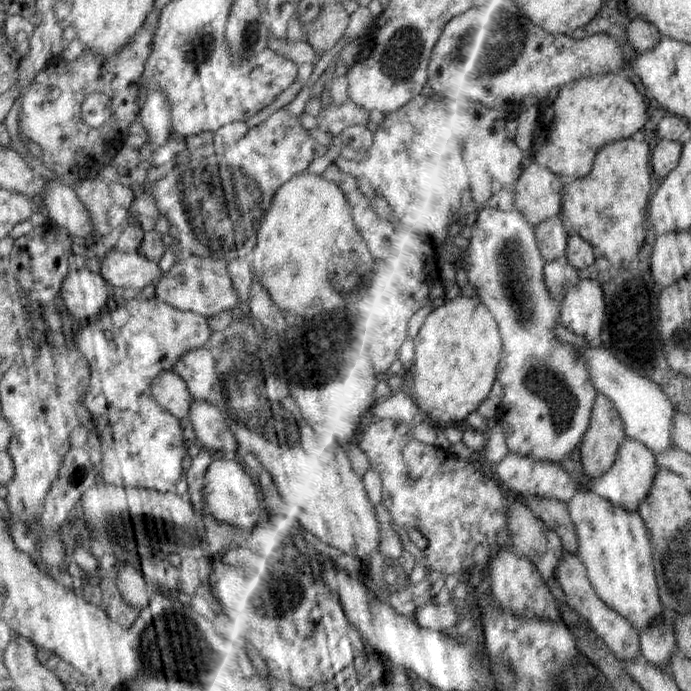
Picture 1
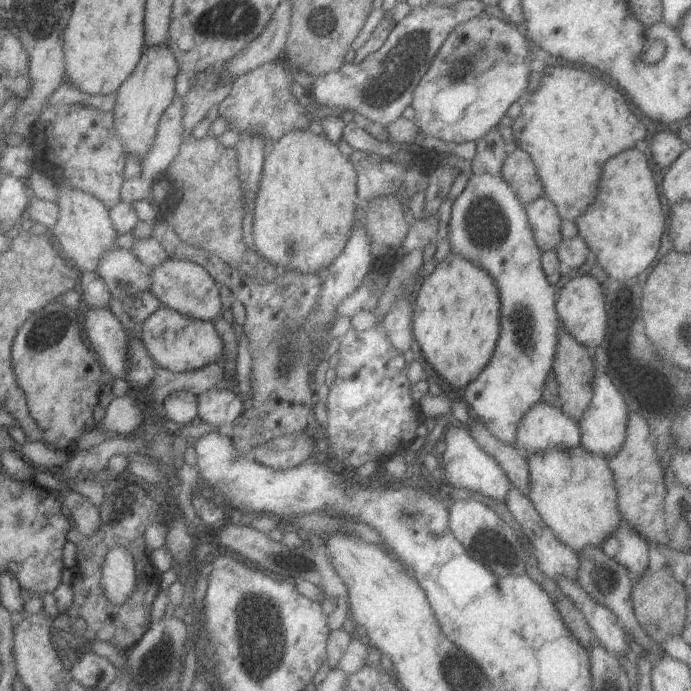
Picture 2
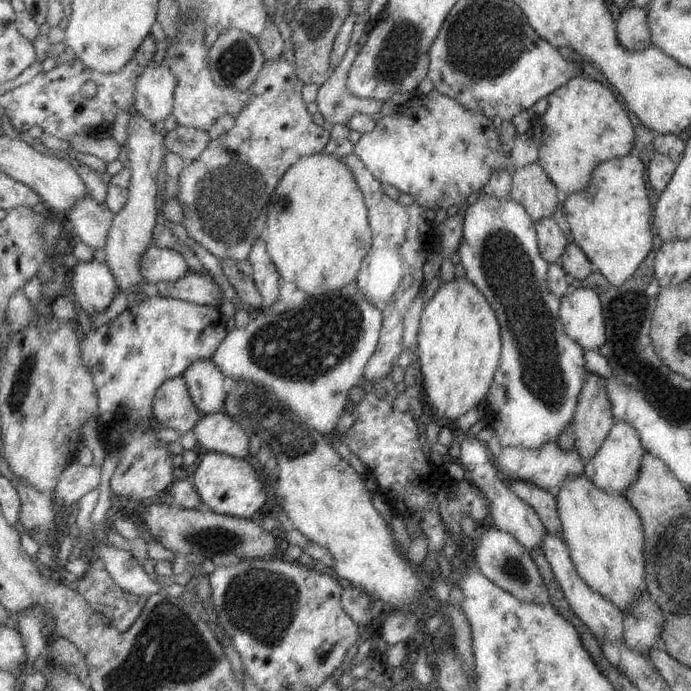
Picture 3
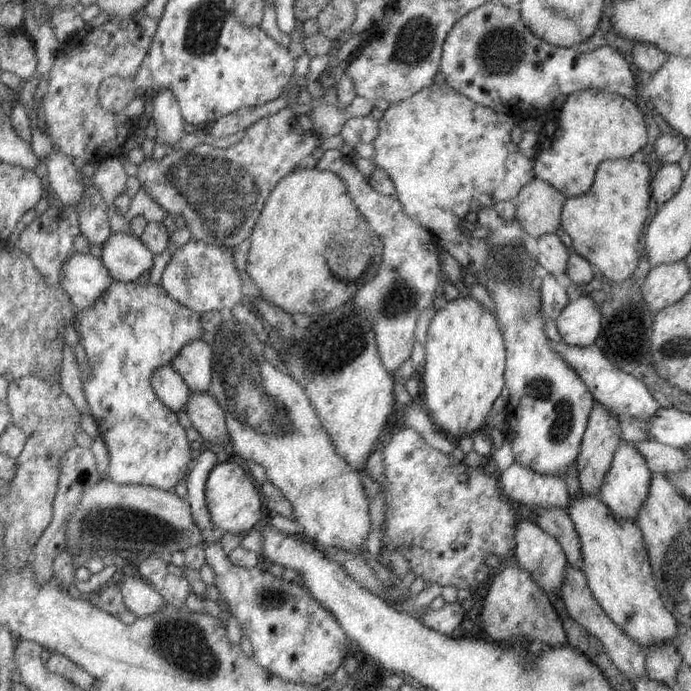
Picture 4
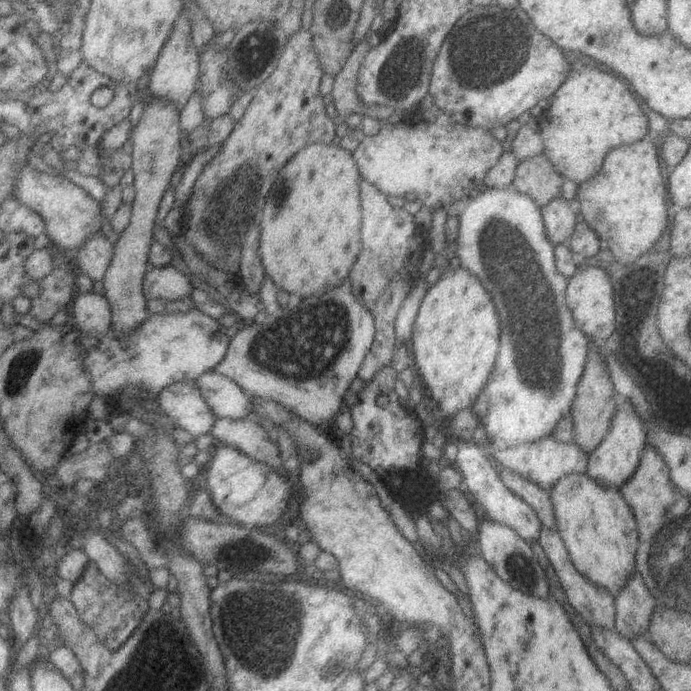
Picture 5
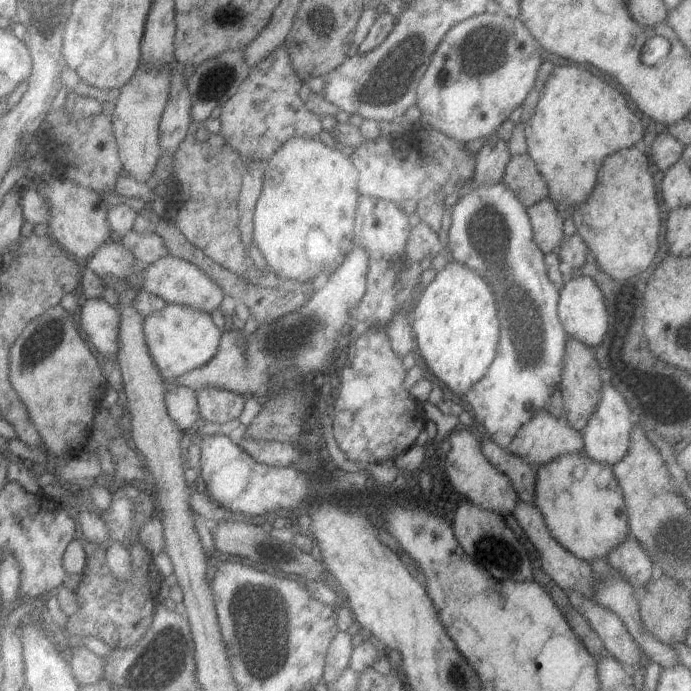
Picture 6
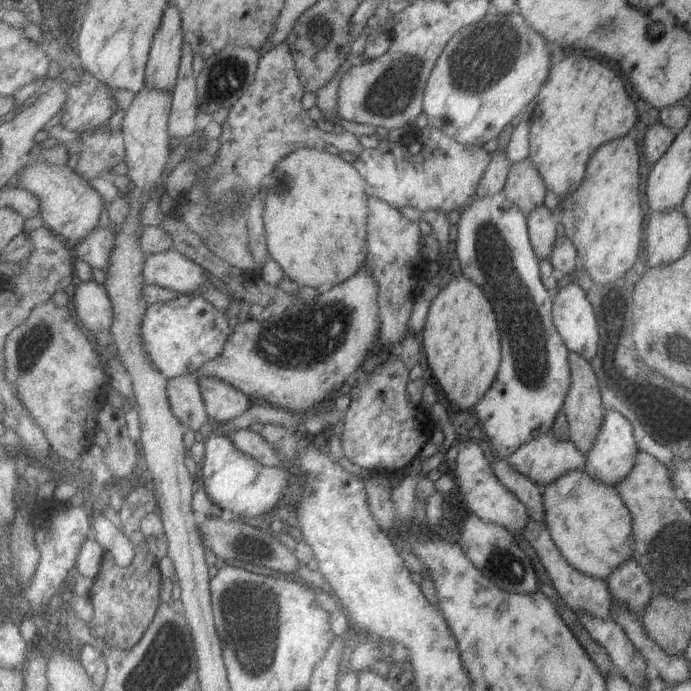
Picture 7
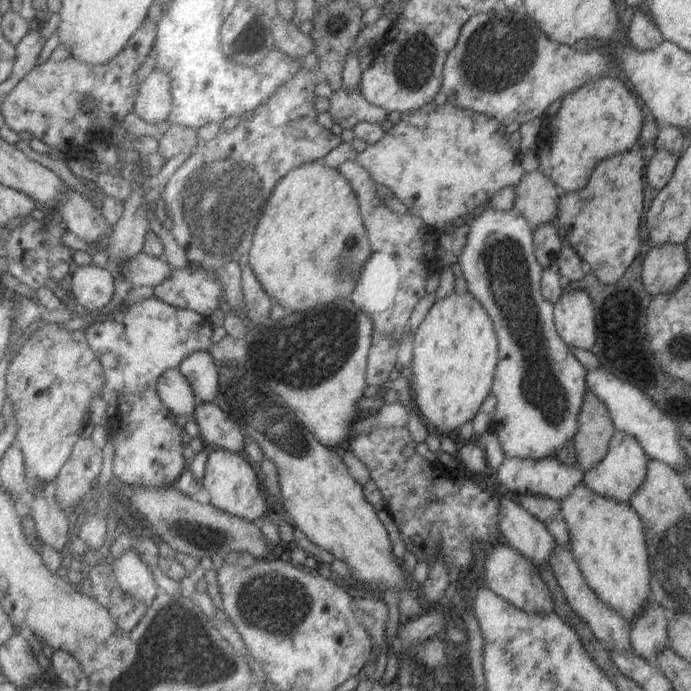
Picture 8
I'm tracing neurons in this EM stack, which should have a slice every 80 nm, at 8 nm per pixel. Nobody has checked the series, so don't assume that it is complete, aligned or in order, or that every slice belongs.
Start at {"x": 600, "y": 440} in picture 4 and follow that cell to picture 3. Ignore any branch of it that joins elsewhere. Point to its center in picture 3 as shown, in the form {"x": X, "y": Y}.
{"x": 592, "y": 421}

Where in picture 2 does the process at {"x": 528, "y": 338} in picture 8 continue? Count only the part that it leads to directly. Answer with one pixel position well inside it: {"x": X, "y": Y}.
{"x": 488, "y": 225}

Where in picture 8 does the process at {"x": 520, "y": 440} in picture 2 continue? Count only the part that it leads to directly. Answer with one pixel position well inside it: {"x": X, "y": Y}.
{"x": 547, "y": 477}

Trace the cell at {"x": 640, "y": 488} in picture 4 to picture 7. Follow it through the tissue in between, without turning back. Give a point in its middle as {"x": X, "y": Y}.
{"x": 612, "y": 458}

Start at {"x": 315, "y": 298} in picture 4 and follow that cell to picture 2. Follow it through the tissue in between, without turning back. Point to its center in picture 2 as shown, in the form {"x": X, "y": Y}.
{"x": 304, "y": 209}

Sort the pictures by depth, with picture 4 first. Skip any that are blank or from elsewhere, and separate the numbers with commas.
4, 1, 8, 3, 5, 7, 6, 2

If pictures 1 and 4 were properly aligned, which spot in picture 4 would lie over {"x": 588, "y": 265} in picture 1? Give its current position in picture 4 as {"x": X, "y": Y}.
{"x": 586, "y": 281}

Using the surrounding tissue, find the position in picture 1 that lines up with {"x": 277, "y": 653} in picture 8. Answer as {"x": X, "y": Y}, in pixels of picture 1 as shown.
{"x": 270, "y": 646}

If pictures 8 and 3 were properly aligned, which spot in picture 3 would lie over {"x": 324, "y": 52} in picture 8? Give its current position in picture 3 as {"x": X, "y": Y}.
{"x": 309, "y": 55}

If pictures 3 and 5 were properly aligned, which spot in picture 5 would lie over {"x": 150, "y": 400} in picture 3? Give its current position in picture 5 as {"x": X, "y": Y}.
{"x": 155, "y": 396}

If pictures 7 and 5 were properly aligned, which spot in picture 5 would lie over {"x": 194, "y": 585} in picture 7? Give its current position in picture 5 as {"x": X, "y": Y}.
{"x": 191, "y": 597}

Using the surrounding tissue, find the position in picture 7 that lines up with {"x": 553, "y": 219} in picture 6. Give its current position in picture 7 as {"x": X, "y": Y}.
{"x": 546, "y": 221}

